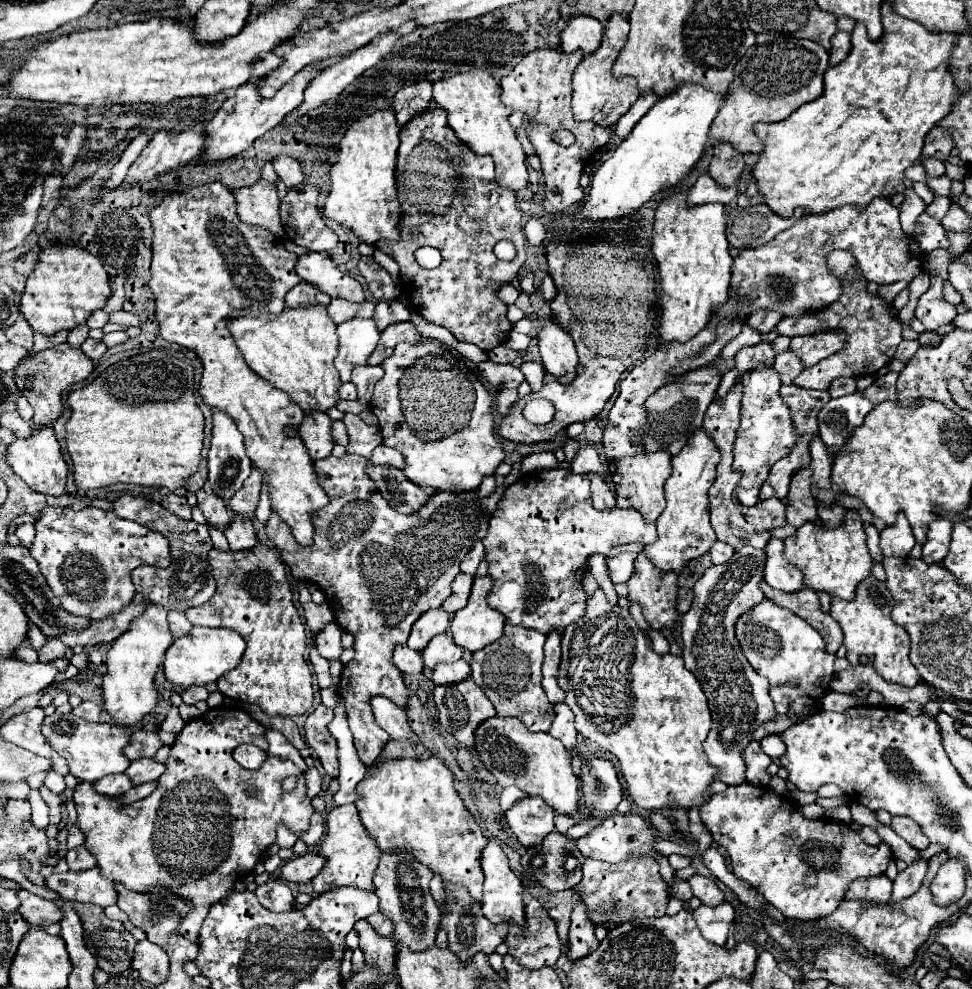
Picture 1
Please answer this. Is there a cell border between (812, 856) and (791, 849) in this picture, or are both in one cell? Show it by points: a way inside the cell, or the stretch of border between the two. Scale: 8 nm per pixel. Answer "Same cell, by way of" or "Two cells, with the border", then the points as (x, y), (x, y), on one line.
Same cell, by way of (802, 853)

